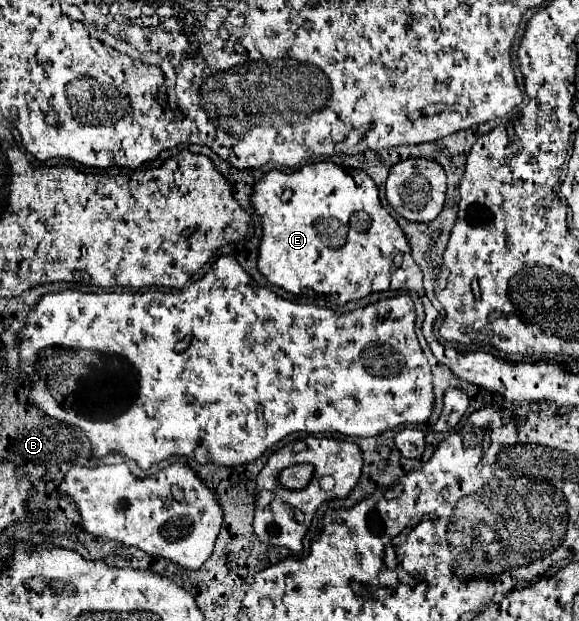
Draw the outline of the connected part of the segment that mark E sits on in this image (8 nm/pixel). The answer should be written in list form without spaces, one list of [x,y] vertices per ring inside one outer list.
[[[330,161],[308,163],[292,173],[282,173],[274,169],[266,173],[260,179],[260,183],[254,185],[252,205],[256,213],[262,217],[262,227],[264,227],[264,237],[258,255],[258,269],[270,283],[290,293],[312,289],[324,295],[338,295],[340,305],[362,299],[370,293],[401,289],[416,291],[424,303],[424,313],[426,313],[422,333],[426,339],[430,339],[428,345],[432,353],[438,349],[438,345],[436,347],[432,345],[440,341],[436,341],[434,323],[430,323],[430,319],[438,319],[438,309],[424,295],[422,271],[410,255],[410,243],[404,231],[400,229],[396,219],[382,207],[378,197],[378,187],[364,171],[354,169],[352,177],[346,167],[334,165]]]

